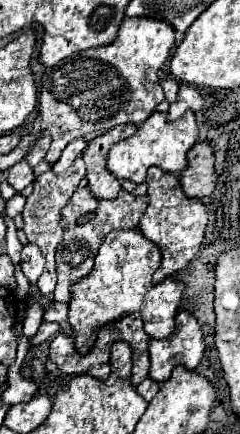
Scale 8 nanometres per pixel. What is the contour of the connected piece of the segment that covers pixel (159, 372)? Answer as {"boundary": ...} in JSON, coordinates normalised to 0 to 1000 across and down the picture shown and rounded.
{"boundary":[[[750,717],[733,726],[725,767],[667,786],[633,781],[617,813],[633,836],[617,869],[633,878],[692,878],[733,841],[758,841],[767,850],[800,855],[850,818],[850,776],[808,726]]]}

